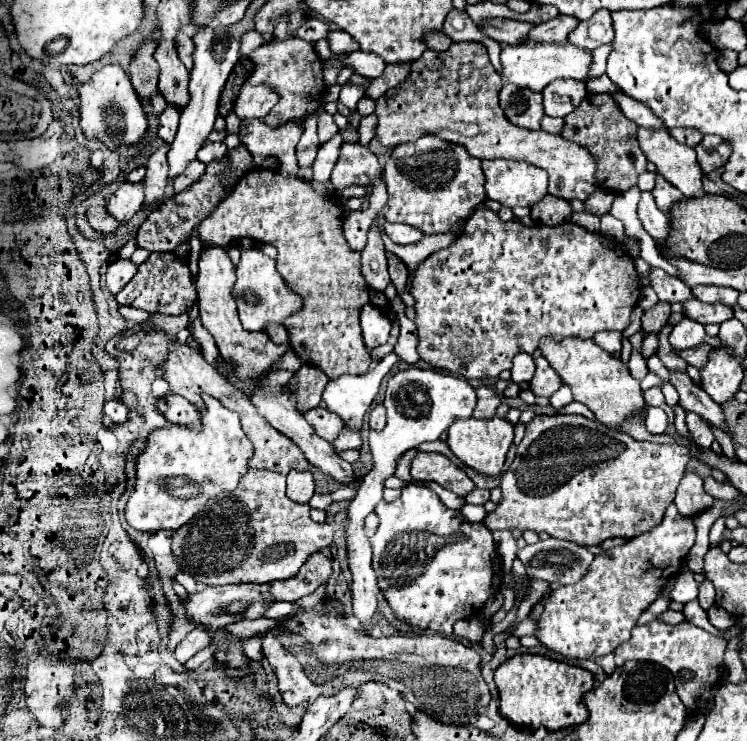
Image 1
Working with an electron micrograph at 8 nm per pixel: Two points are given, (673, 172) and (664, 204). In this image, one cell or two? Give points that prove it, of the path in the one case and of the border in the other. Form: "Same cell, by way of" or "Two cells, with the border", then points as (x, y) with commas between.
Two cells, with the border (657, 173), (661, 174), (665, 181), (676, 186), (684, 194), (684, 197)

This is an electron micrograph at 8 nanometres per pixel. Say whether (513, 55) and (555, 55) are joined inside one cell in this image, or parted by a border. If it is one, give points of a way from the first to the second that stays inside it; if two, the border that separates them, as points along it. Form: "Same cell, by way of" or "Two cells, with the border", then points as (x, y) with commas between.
Same cell, by way of (520, 51)

